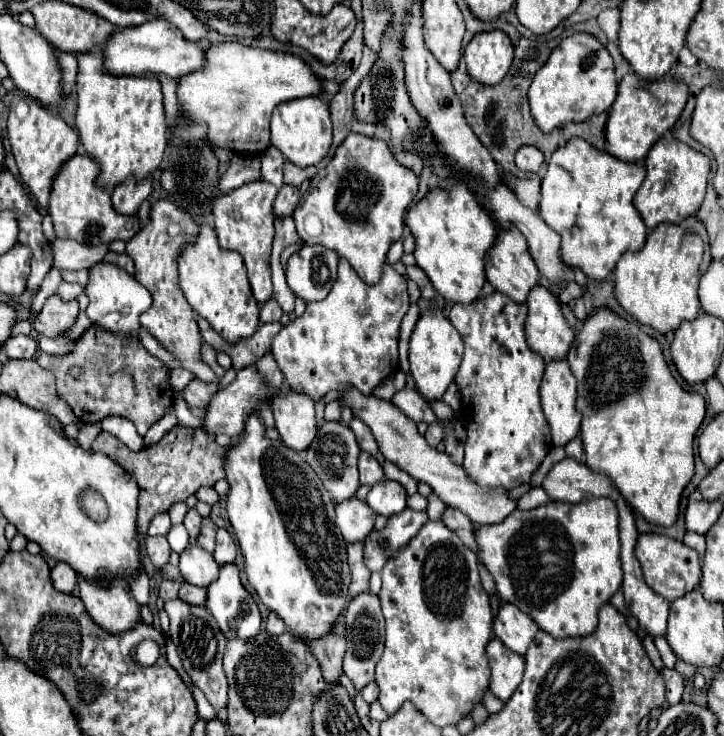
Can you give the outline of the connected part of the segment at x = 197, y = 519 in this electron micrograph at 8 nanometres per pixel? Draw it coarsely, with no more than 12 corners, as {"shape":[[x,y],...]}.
{"shape":[[189,509],[183,521],[191,539],[199,535],[201,515]]}

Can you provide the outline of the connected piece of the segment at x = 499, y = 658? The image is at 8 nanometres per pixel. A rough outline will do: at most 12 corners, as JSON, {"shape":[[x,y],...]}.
{"shape":[[493,637],[487,645],[489,689],[507,701],[525,661]]}

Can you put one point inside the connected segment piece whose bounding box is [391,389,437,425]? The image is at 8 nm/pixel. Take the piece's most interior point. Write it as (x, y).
(414, 405)

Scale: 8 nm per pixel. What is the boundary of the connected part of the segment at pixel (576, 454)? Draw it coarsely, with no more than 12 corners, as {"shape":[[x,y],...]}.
{"shape":[[579,437],[565,445],[567,457],[583,461],[583,443]]}

